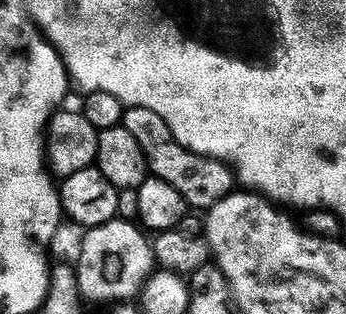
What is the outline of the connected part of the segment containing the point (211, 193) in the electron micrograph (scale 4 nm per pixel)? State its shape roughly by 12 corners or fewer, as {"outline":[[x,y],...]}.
{"outline":[[126,106],[150,175],[208,211],[235,190],[228,162],[171,136],[151,108]]}

